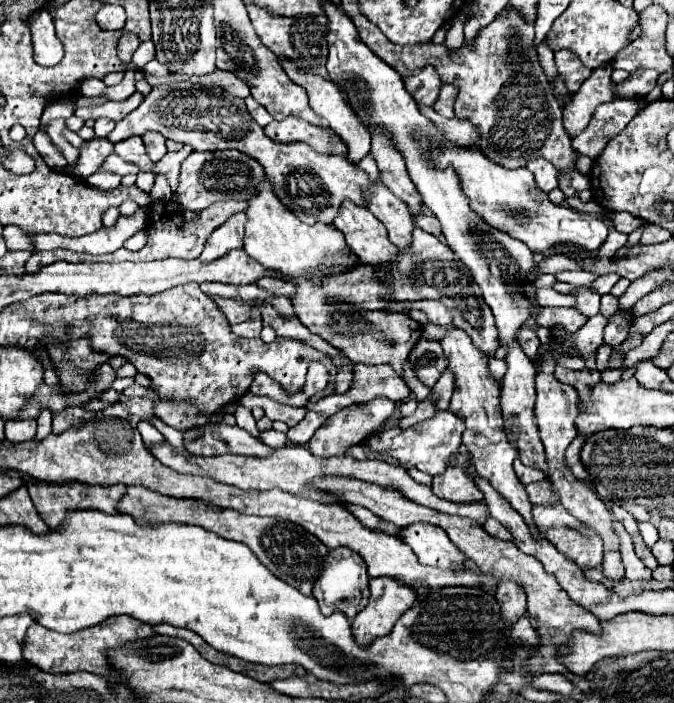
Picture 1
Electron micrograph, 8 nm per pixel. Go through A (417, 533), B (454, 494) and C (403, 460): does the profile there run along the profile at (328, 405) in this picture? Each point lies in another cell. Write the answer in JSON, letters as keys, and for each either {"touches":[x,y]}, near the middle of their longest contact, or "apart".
{"A":"apart","B":"apart","C":"apart"}

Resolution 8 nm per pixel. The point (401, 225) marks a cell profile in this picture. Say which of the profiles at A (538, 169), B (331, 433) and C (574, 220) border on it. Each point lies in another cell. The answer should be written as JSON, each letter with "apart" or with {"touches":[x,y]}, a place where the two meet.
{"A":"apart","B":"apart","C":"apart"}

